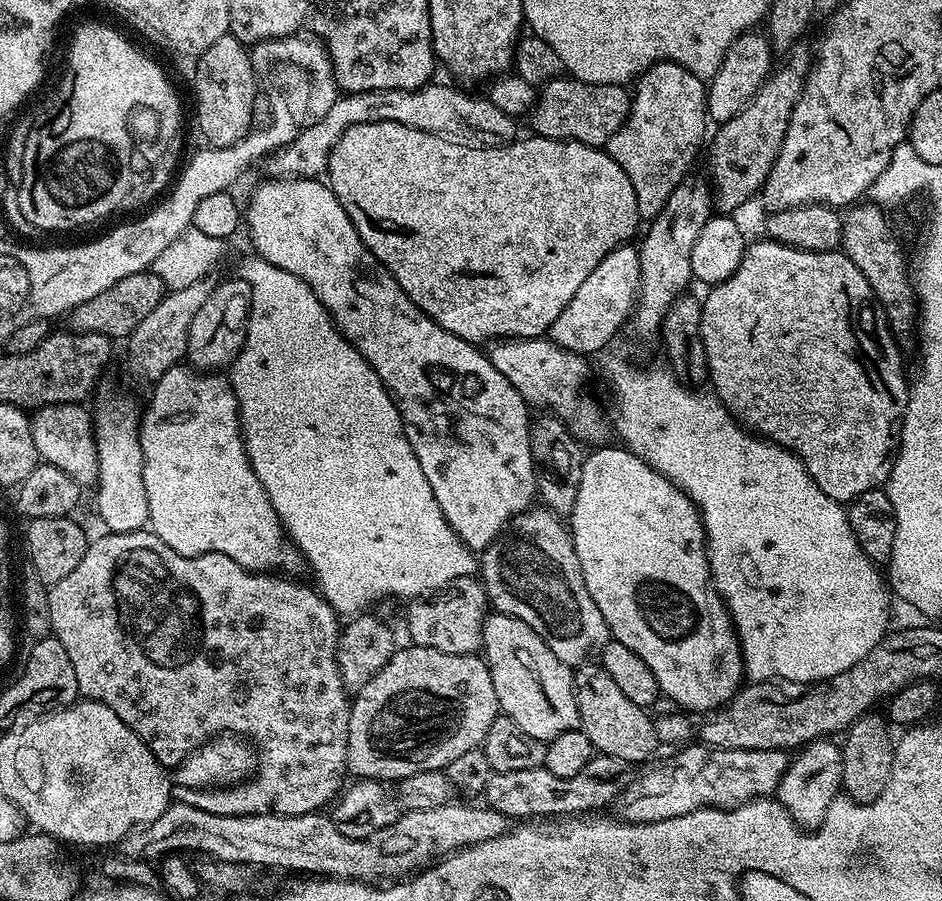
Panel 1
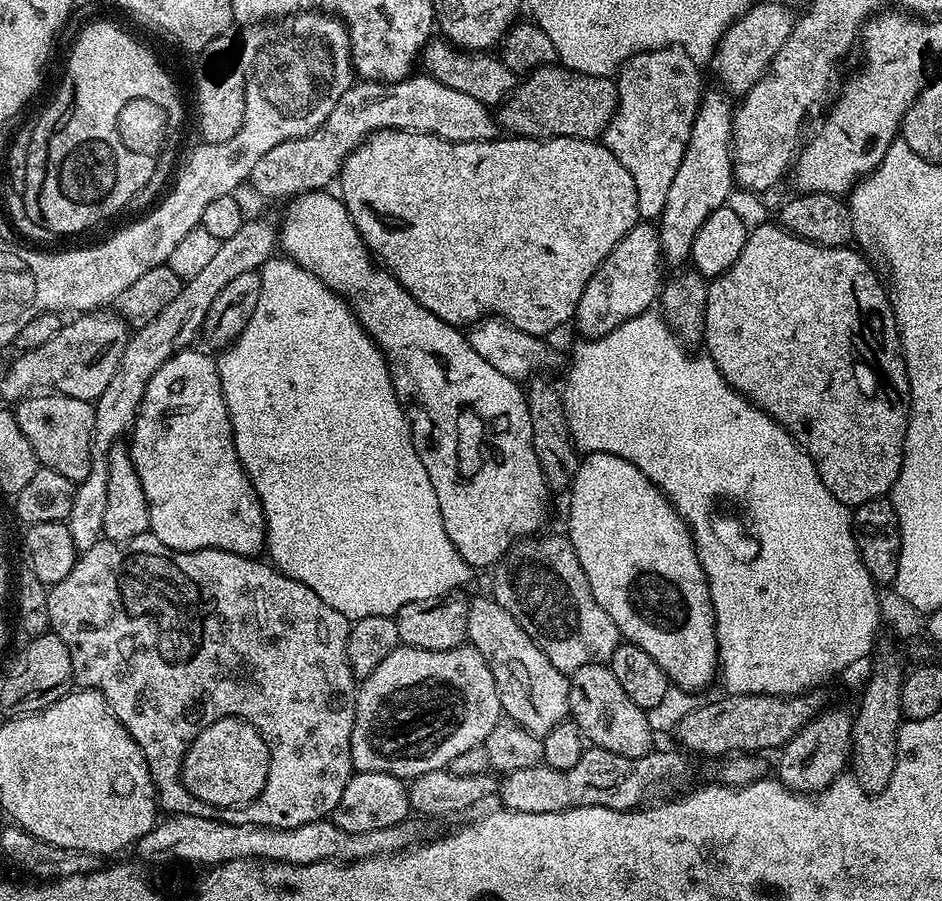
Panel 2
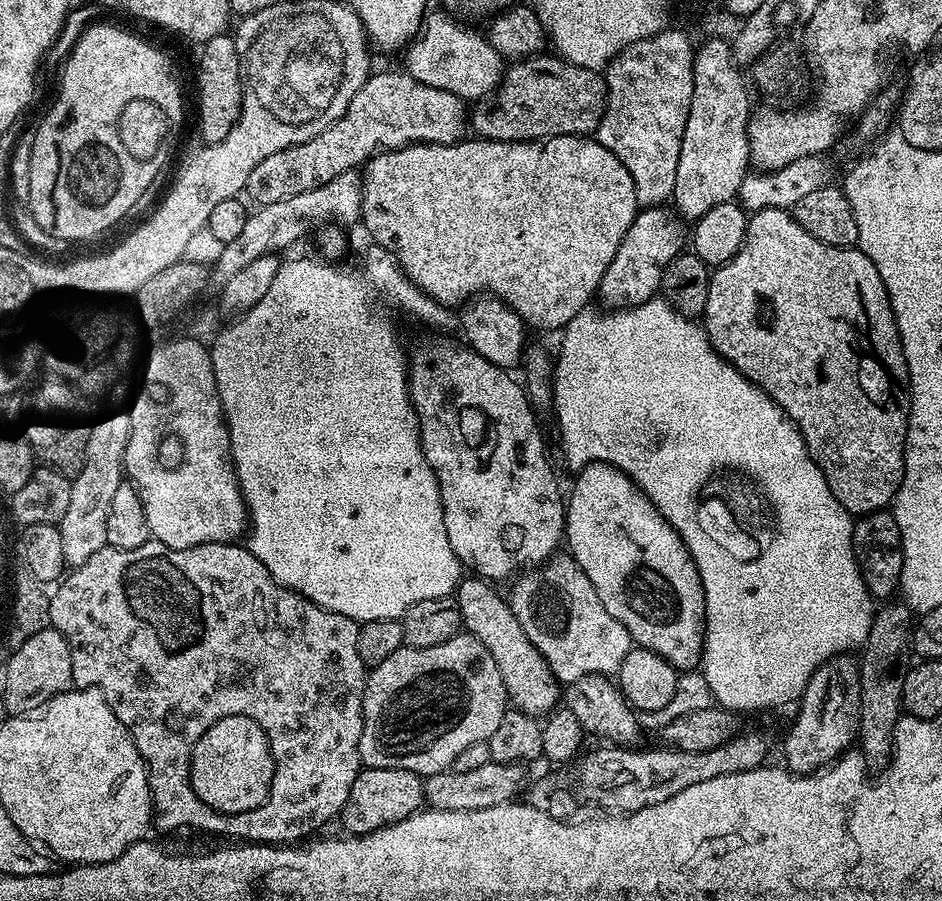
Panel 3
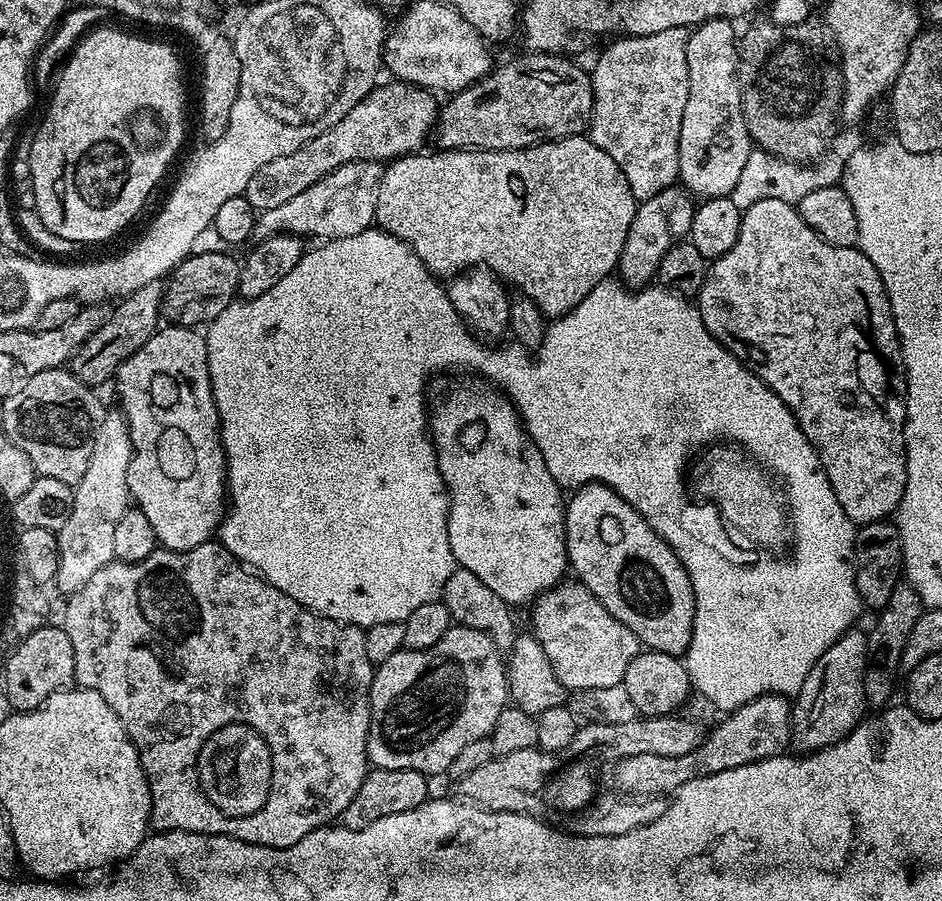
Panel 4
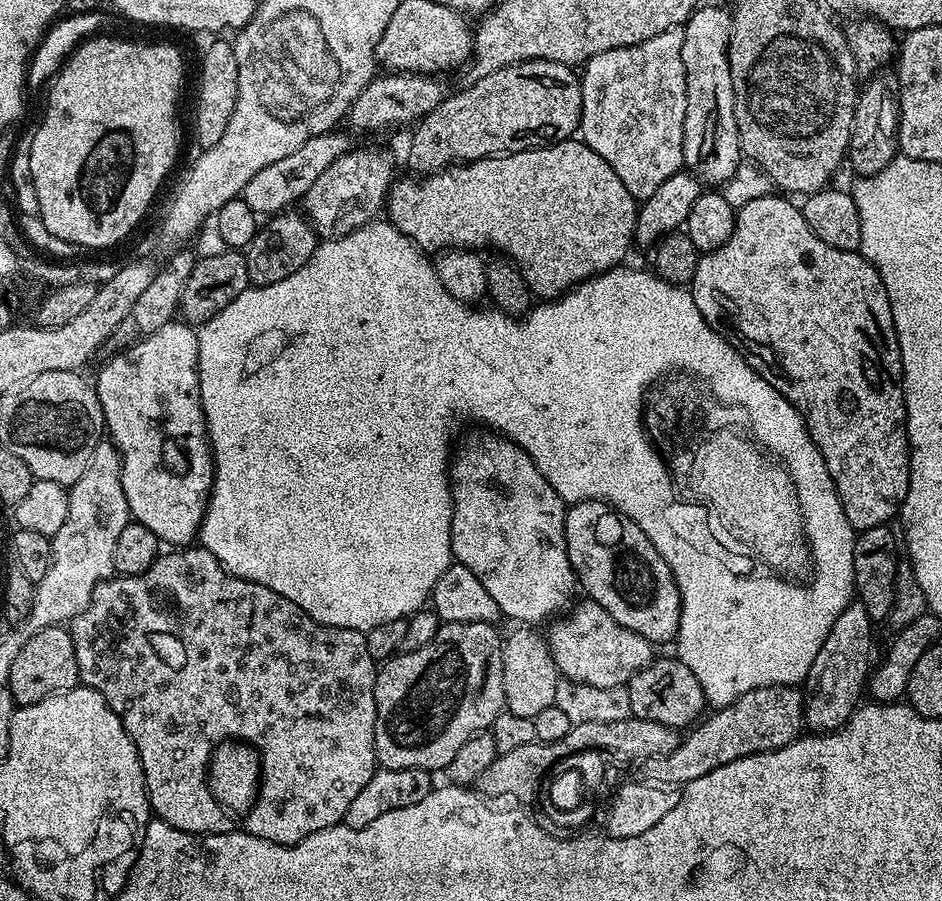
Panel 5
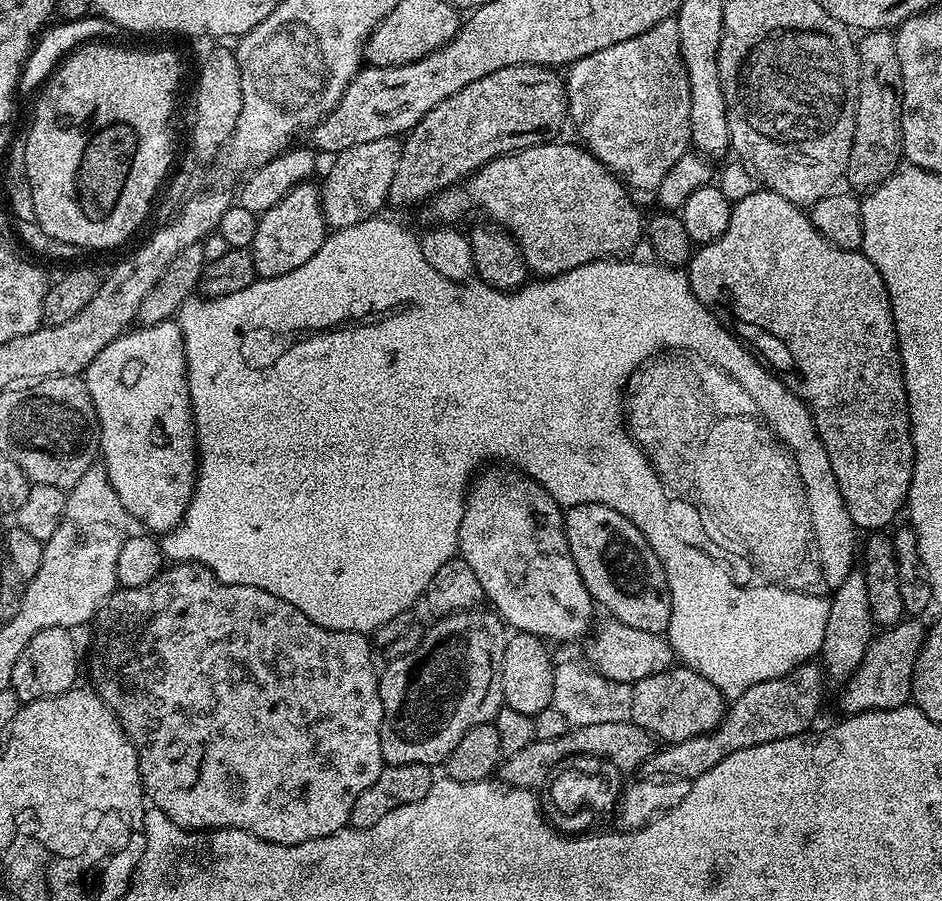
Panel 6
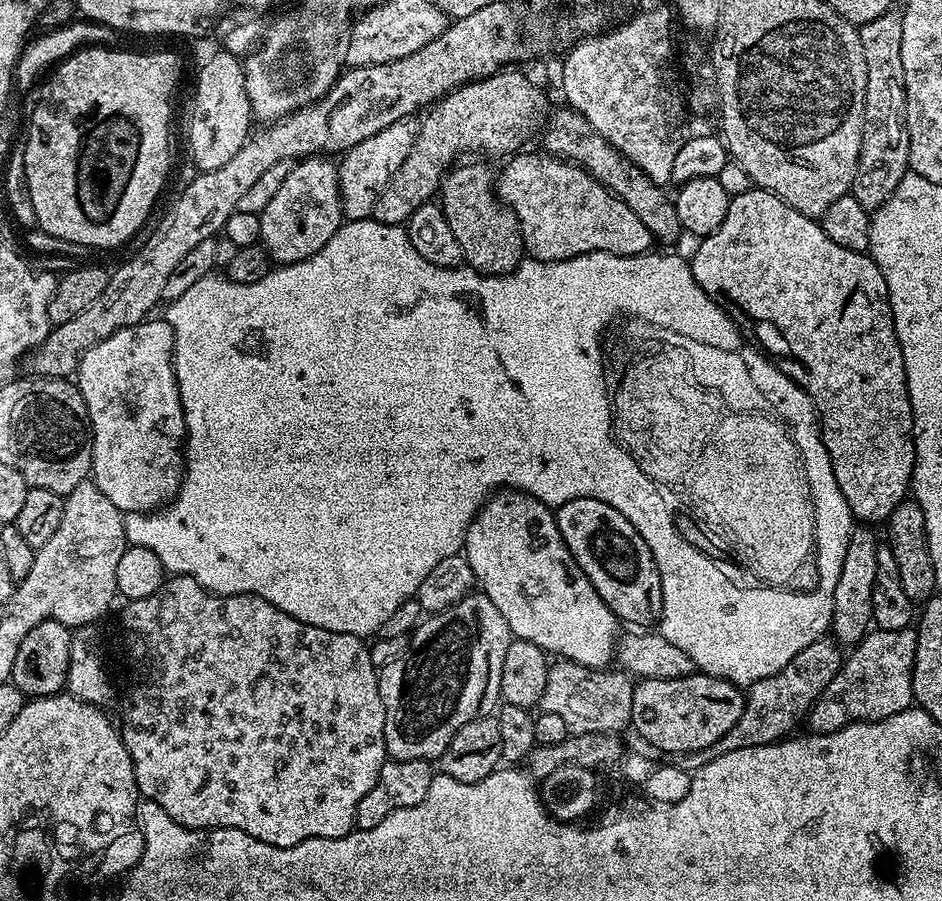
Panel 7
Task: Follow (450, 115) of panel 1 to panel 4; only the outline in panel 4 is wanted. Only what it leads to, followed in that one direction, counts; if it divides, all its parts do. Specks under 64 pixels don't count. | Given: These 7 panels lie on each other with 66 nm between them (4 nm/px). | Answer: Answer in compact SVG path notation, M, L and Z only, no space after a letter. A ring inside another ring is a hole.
M403 82L381 83L362 102L346 114L330 130L318 134L309 144L304 144L294 154L286 154L286 158L274 158L274 162L266 162L254 178L246 186L243 196L257 213L274 210L274 206L282 206L282 202L290 202L302 190L314 186L326 174L338 170L338 166L346 166L346 162L355 160L375 160L391 162L401 156L416 154L421 151L424 139L433 135L438 115L438 100L426 88L418 88L414 84Z

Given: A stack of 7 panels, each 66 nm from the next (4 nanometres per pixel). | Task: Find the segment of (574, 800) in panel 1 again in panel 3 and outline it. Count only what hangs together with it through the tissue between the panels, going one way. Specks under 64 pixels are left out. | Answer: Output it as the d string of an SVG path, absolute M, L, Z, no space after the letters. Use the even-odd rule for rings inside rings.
M740 730L722 746L714 746L714 750L701 752L677 752L667 746L648 748L645 752L635 752L637 749L632 746L606 747L608 748L594 749L589 756L581 755L575 765L577 768L565 776L556 772L553 776L544 776L541 780L534 781L533 784L531 781L526 792L527 803L533 804L535 808L555 809L556 795L560 788L568 787L572 788L578 799L589 800L600 808L608 808L604 810L637 812L646 806L666 802L666 798L674 798L674 794L682 794L686 786L694 786L722 774L738 774L761 767L767 761L764 759L768 756L768 736L764 732Z

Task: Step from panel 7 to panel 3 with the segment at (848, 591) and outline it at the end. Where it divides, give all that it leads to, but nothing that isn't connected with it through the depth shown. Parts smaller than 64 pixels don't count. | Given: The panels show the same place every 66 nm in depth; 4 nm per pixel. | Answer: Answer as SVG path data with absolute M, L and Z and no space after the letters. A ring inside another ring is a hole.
M852 654L835 656L814 670L796 710L796 721L789 726L788 737L784 740L783 763L793 774L815 774L829 767L832 761L843 756L857 743L860 731L860 666L857 657Z

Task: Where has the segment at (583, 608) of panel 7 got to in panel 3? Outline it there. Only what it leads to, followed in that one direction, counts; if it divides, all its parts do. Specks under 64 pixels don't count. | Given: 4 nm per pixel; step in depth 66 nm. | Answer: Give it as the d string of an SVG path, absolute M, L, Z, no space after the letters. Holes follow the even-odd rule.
M440 340L437 344L428 344L424 352L411 353L408 366L408 393L412 399L412 405L416 411L416 417L420 419L420 448L429 466L434 470L436 480L440 483L440 497L444 507L444 521L446 522L446 538L450 538L450 550L459 558L461 565L469 573L475 574L489 582L496 580L507 581L515 577L521 570L531 570L544 563L549 556L561 547L565 539L564 522L566 519L566 496L560 493L560 484L556 481L556 472L548 461L548 452L544 449L544 436L536 425L537 413L531 404L525 389L519 383L511 380L509 373L503 368L486 362L471 348L451 344L448 340Z

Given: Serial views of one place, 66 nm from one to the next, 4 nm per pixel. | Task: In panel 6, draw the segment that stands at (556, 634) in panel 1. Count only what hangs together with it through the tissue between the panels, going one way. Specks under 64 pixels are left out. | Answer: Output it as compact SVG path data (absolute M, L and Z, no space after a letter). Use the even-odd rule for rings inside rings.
M604 618L600 624L600 629L598 628L599 624L587 641L589 644L586 660L593 669L606 679L616 683L633 685L637 680L650 678L650 674L658 674L662 670L673 667L672 646L663 635L655 636L646 630L634 630L634 626L626 626L611 618Z

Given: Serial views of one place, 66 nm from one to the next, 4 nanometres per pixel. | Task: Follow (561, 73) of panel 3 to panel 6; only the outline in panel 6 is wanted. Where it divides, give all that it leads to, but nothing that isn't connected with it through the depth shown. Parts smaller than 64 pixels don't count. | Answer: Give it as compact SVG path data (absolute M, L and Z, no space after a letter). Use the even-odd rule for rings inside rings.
M538 64L506 66L502 70L494 70L494 74L486 74L486 78L478 78L478 82L470 82L470 86L458 90L458 94L450 94L450 98L446 98L446 102L438 102L438 106L434 106L434 110L430 110L430 114L426 114L426 118L419 120L412 128L412 131L403 137L400 157L398 158L398 170L394 170L394 182L390 182L388 204L391 207L404 208L407 204L418 203L419 200L429 201L432 197L435 197L437 192L442 192L445 188L451 188L452 185L461 183L465 178L471 176L473 172L481 168L483 164L490 163L497 156L510 152L520 152L523 148L532 148L536 144L546 144L555 141L559 137L556 135L563 130L564 123L567 122L568 116L570 117L568 85L565 77L561 73L559 76L556 72L559 71Z

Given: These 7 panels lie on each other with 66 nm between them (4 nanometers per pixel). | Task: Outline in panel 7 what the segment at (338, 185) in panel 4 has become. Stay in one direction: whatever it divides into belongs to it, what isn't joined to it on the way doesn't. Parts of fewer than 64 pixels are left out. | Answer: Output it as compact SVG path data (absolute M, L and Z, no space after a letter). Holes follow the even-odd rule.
M409 118L394 122L394 126L386 126L386 130L378 130L374 138L366 138L366 142L358 142L358 146L349 148L339 157L340 169L340 205L348 220L366 220L371 217L374 206L386 190L390 178L406 162L406 154L410 154L410 146L414 146L414 138L420 129L415 119Z

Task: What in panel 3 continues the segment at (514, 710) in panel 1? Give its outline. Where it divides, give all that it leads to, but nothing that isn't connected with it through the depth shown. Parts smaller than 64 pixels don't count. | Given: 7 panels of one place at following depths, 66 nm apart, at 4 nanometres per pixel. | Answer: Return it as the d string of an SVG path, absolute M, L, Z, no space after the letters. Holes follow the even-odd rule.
M468 576L461 579L454 593L455 603L460 609L461 623L469 635L478 638L486 650L489 650L502 675L511 703L528 715L547 715L559 703L559 683L541 653L526 637L525 630L514 616L507 599L493 588L495 587L489 581L481 577Z

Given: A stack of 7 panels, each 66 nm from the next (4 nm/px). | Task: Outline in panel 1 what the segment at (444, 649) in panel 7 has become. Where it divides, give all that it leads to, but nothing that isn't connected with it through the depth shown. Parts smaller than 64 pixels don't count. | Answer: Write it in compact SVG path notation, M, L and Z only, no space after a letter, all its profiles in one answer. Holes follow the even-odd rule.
M415 646L401 647L355 693L351 701L352 713L348 727L348 771L353 777L381 782L399 782L410 774L422 770L447 769L454 758L483 745L490 722L500 712L495 697L491 672L479 655L442 654L442 650L430 650Z

